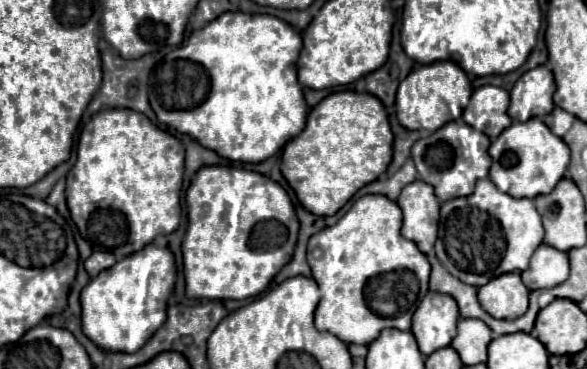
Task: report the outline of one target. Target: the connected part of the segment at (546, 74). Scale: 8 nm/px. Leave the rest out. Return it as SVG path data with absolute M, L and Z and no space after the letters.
M544 65L536 67L536 69L530 69L526 71L518 81L516 85L512 87L510 91L510 107L508 107L508 115L514 119L514 121L528 121L532 117L544 117L548 115L552 109L554 109L554 101L552 101L552 95L554 95L554 79L552 79L552 71Z

